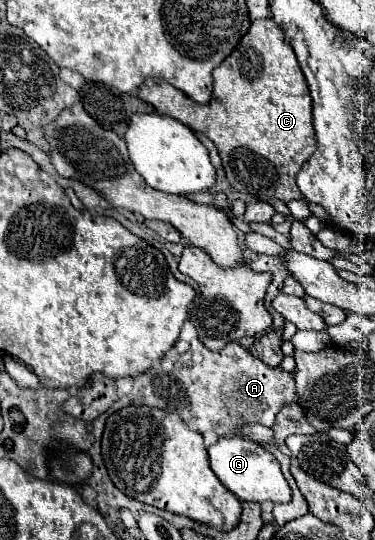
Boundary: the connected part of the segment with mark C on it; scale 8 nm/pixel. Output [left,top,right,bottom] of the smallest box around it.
[139,17,333,227]

